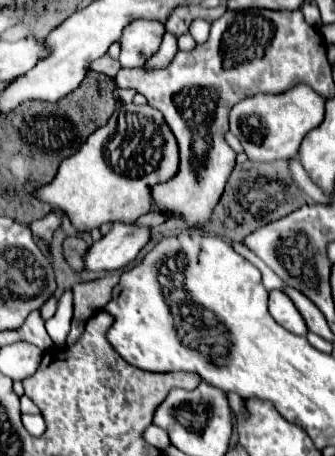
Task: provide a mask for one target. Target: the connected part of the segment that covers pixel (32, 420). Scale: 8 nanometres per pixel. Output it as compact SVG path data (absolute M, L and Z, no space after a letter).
M41 414L23 416L23 426L31 436L41 436L45 432L45 420L43 420Z

